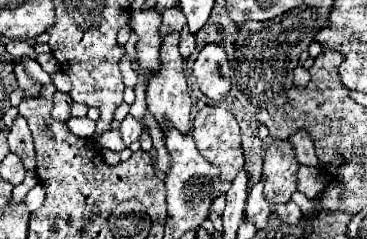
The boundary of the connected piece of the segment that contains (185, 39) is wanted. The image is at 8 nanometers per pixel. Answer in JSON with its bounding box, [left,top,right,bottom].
[180,27,196,57]

